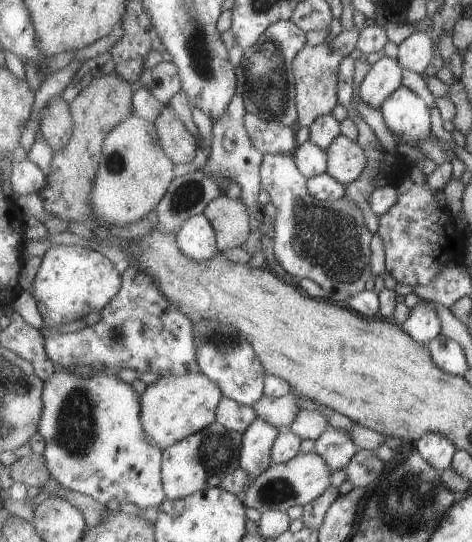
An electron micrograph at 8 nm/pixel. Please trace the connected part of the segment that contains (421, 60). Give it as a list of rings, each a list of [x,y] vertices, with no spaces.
[[[429,31],[414,32],[398,46],[396,59],[400,66],[420,76],[428,67],[437,63],[433,57],[435,40]]]

